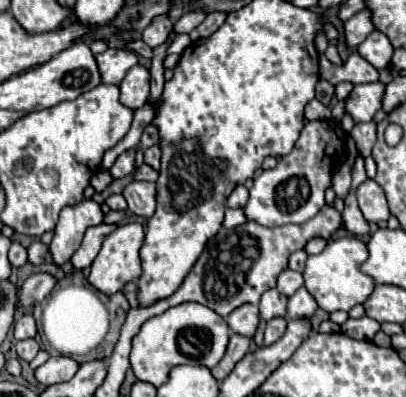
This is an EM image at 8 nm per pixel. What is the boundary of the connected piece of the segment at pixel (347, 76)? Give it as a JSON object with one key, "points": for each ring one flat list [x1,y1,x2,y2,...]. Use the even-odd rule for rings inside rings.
{"points":[[321,53,319,54,319,70,321,70,319,71,320,77,331,81,334,86,342,81,357,85,357,83,373,83,379,79,377,69,371,63,367,63,359,53,351,53,347,61,343,61,341,65,333,65]]}

